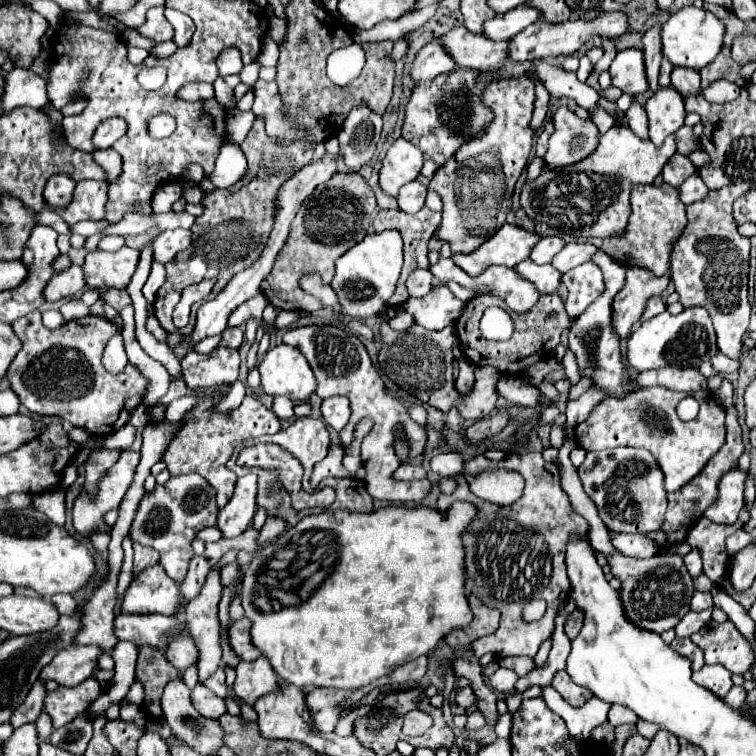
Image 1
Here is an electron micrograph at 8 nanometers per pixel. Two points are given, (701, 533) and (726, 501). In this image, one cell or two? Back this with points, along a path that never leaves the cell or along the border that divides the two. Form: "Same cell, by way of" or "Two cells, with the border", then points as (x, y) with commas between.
Two cells, with the border (704, 516), (707, 516), (715, 523), (733, 524), (738, 521), (740, 512), (745, 507)

